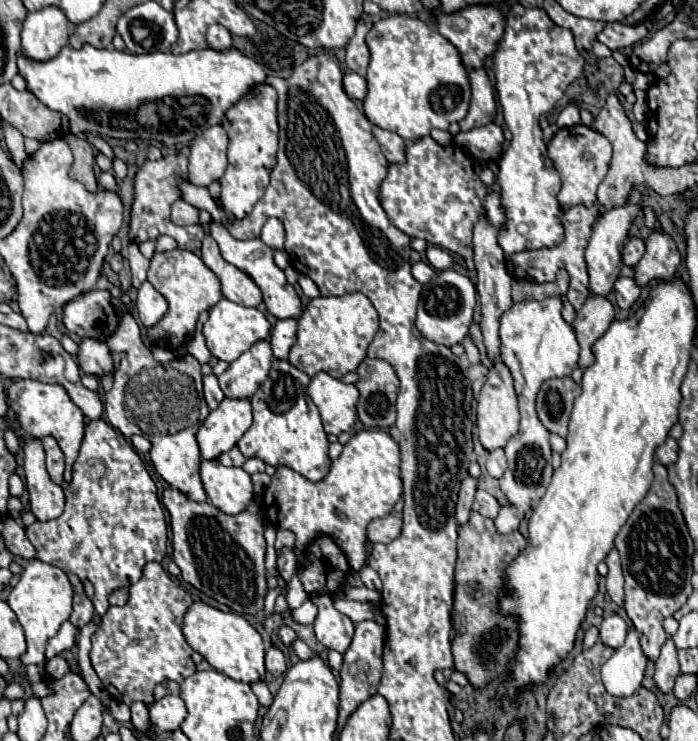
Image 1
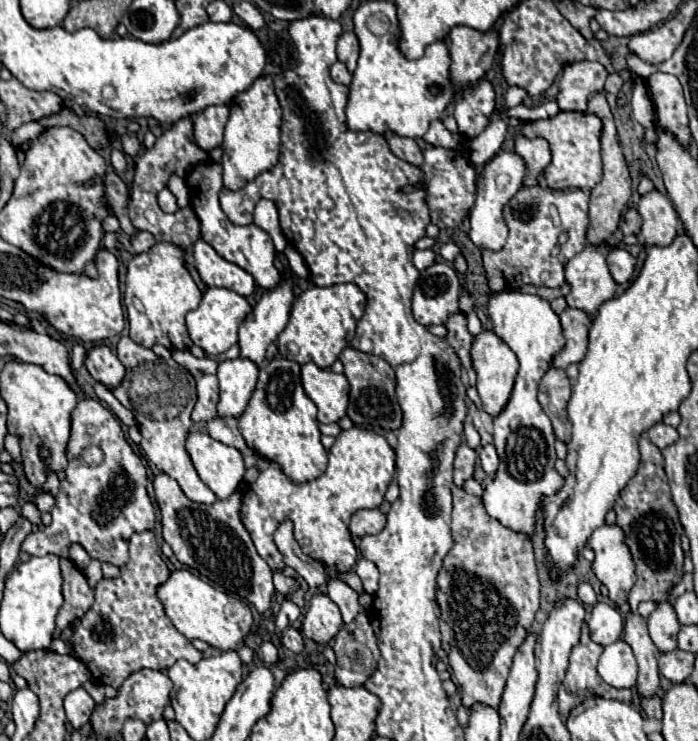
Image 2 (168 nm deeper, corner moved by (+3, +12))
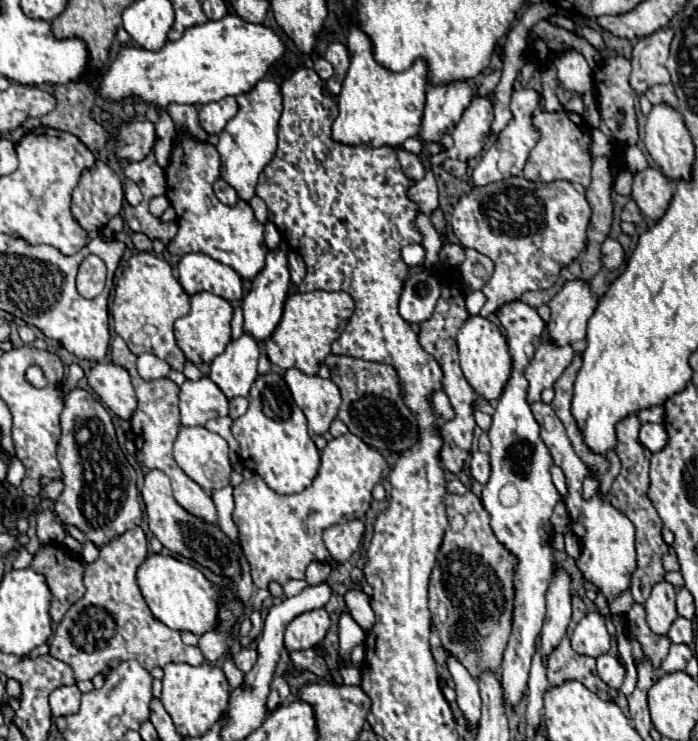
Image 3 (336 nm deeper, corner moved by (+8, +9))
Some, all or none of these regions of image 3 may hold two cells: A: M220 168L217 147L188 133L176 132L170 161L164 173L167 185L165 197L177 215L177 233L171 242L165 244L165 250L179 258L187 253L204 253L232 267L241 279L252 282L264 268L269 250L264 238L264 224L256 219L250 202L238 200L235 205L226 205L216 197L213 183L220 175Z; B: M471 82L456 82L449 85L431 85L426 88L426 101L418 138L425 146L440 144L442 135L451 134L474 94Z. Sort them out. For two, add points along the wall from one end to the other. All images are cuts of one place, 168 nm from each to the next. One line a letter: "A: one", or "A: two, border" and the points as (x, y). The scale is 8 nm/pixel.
A: one
B: one

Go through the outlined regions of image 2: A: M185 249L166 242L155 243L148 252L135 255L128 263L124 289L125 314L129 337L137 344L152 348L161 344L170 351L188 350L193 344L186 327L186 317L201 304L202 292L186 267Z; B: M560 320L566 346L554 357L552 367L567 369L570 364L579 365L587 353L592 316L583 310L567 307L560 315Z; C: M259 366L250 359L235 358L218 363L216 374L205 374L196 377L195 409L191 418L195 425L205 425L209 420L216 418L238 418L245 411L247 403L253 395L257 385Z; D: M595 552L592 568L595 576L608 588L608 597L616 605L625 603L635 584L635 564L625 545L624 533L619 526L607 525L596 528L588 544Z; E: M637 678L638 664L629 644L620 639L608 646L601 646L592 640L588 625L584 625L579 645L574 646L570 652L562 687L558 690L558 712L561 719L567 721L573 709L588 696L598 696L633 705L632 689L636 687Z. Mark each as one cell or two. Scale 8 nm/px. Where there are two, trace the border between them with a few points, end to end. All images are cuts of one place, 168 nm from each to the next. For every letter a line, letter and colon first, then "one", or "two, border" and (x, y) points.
A: one
B: one
C: two, border (216, 374), (219, 388), (215, 405), (216, 417)
D: one
E: two, border (604, 647), (596, 663), (597, 673), (614, 687), (631, 689)

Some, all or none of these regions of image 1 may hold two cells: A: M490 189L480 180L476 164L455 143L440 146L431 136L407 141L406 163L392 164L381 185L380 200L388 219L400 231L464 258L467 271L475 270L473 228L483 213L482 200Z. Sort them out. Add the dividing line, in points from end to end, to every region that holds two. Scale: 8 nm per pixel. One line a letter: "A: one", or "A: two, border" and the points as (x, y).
A: one

